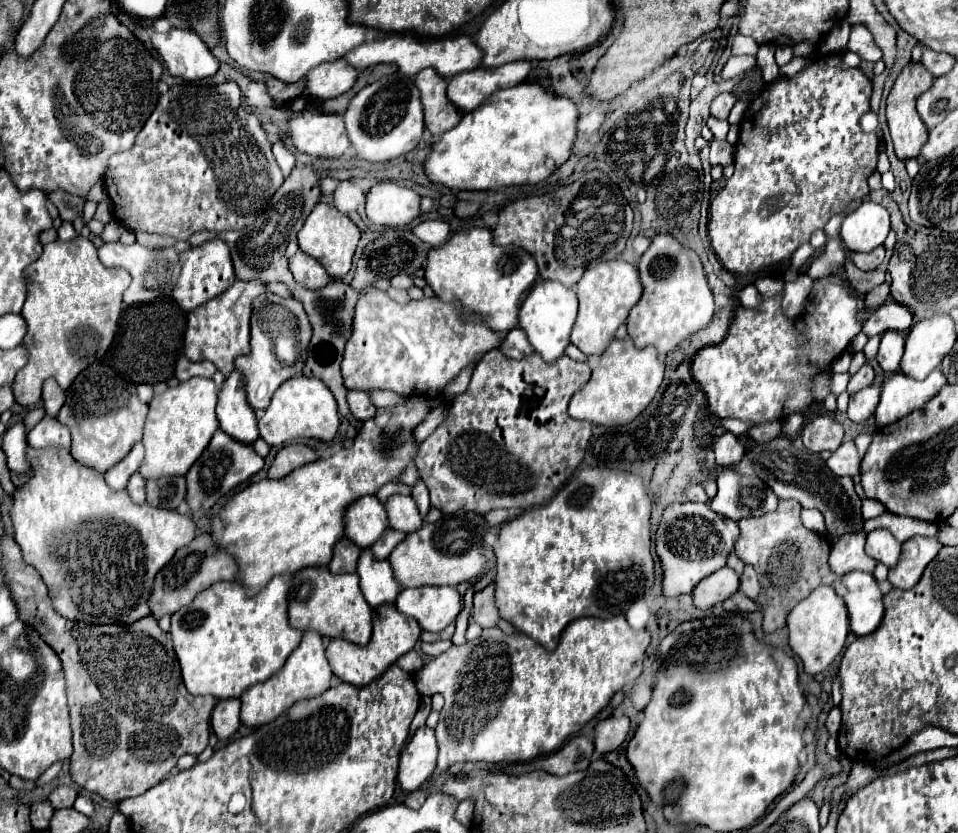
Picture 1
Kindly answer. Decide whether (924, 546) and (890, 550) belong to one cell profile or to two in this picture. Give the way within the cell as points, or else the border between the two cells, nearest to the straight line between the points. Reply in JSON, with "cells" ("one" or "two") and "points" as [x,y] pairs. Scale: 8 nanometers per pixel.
{"cells":"two","points":[[889,570],[896,568],[896,565],[898,564],[898,561],[901,557],[902,544]]}

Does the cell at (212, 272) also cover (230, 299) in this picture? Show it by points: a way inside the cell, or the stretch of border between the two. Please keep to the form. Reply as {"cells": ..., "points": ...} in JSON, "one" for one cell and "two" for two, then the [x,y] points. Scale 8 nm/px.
{"cells":"two","points":[[187,312],[193,311],[200,305],[204,305],[204,303],[219,297],[234,284],[237,278]]}

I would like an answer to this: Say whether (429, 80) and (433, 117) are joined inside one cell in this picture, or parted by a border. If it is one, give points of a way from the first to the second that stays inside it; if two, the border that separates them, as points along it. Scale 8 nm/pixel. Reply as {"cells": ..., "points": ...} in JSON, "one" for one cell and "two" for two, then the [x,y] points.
{"cells":"one","points":[[430,101]]}

